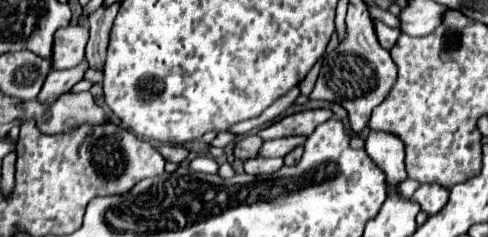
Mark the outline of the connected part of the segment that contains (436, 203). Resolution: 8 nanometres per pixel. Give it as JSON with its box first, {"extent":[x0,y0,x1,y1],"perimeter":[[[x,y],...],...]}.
{"extent":[412,184,448,214],"perimeter":[[[422,184],[412,200],[416,200],[420,204],[420,208],[426,212],[426,214],[436,214],[440,212],[440,208],[448,202],[448,188],[442,188],[440,184]]]}

